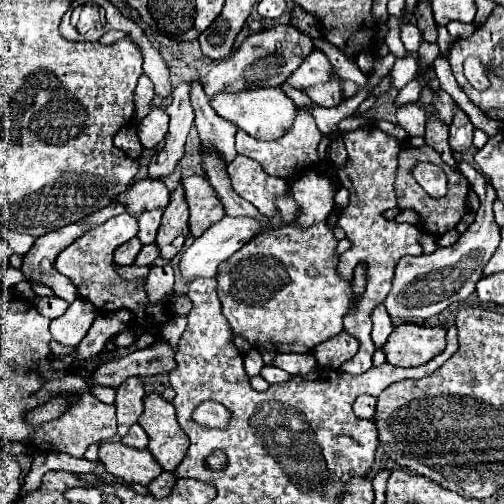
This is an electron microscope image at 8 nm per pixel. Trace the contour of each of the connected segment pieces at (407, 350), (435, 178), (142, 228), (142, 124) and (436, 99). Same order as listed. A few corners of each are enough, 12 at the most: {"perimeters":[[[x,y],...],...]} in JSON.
{"perimeters":[[[403,323],[383,345],[387,363],[417,367],[445,347],[443,325]],[[418,163],[416,181],[431,197],[443,197],[447,175]],[[161,209],[141,213],[139,233],[143,245],[157,237]],[[153,109],[139,121],[145,149],[155,149],[167,135],[169,115]],[[443,89],[433,93],[435,115],[445,125],[453,121],[457,103]]]}

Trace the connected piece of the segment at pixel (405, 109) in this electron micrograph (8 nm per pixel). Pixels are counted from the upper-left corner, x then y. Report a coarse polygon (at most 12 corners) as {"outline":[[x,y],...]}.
{"outline":[[417,103],[397,111],[409,137],[425,137],[425,111]]}

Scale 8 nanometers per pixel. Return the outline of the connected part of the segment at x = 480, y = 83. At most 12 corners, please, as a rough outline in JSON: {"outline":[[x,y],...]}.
{"outline":[[477,57],[465,61],[465,77],[479,91],[487,89],[487,79]]}

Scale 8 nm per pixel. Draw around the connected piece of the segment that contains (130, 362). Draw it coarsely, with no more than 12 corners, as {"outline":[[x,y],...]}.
{"outline":[[159,337],[151,347],[111,359],[91,381],[119,387],[127,377],[169,373],[173,347]]}

